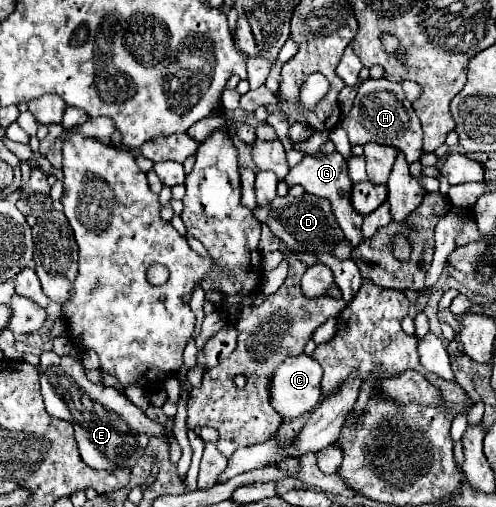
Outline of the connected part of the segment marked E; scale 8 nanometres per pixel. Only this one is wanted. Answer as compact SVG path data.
M43 351L39 375L47 413L69 421L75 427L75 439L79 441L81 457L93 469L131 469L145 453L151 435L167 435L165 427L151 421L125 397L125 393L117 391L115 387L91 383L79 359L71 359L69 355L59 357L53 351Z

